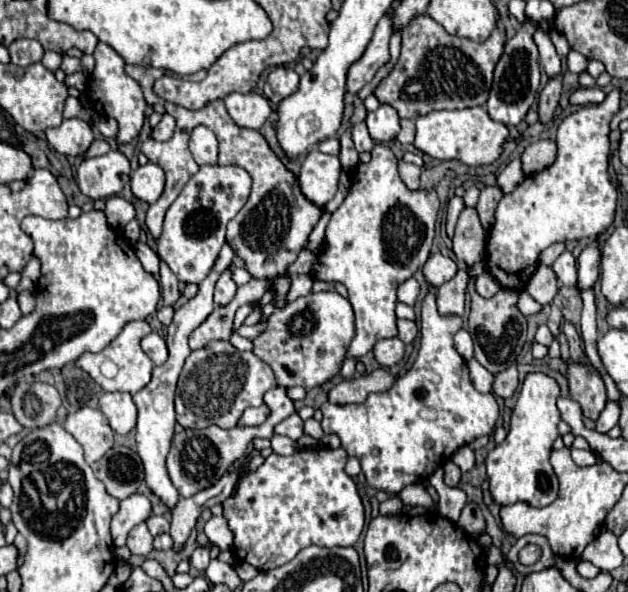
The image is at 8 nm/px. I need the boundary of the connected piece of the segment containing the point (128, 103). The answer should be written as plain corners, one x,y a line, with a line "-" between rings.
98,44
94,50
94,58
96,58
96,68
90,74
88,80
88,94
90,94
90,102
94,104
94,108
100,108
106,116
114,118
118,122
118,134
116,134
116,142
118,144
130,144
134,138
138,138
142,124
144,124
144,110
146,110
146,100
142,96
142,90
138,86
136,80
132,80
126,72
124,72
124,60
122,56
118,56
108,44

